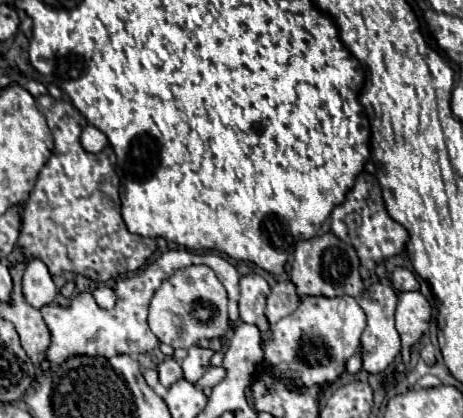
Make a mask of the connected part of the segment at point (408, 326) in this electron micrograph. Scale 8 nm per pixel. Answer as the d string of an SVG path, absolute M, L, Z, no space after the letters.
M401 292L395 312L397 332L401 336L401 358L405 365L410 362L410 347L415 344L431 324L431 304L421 292Z

